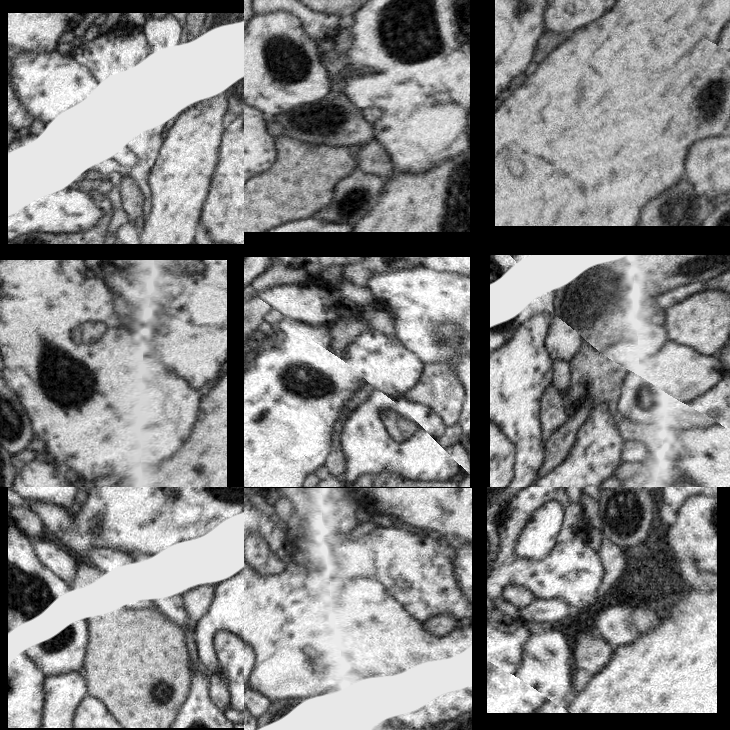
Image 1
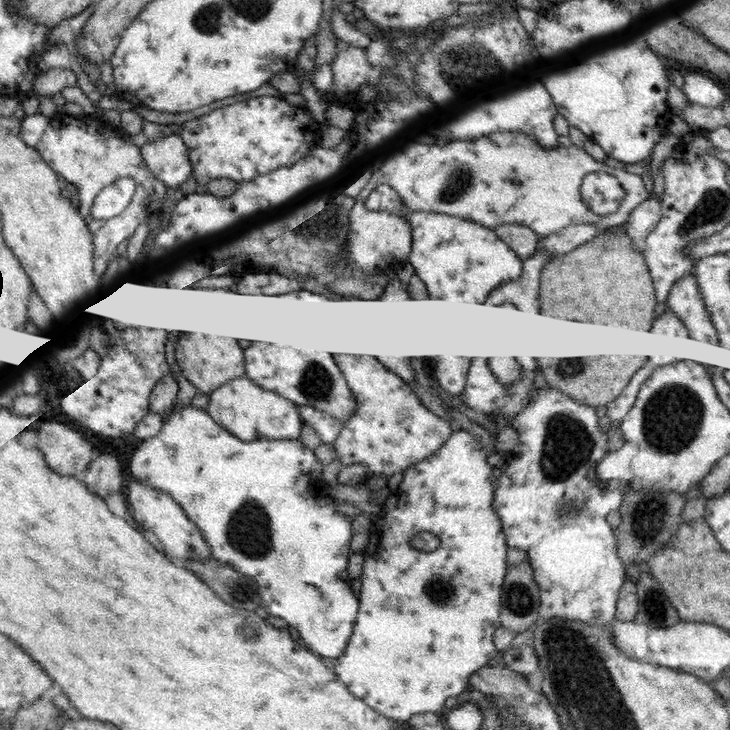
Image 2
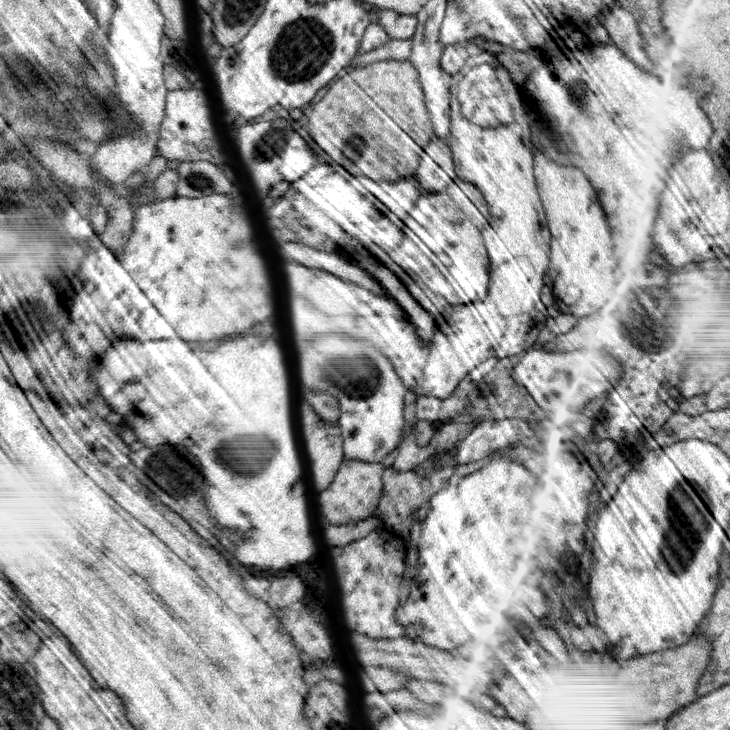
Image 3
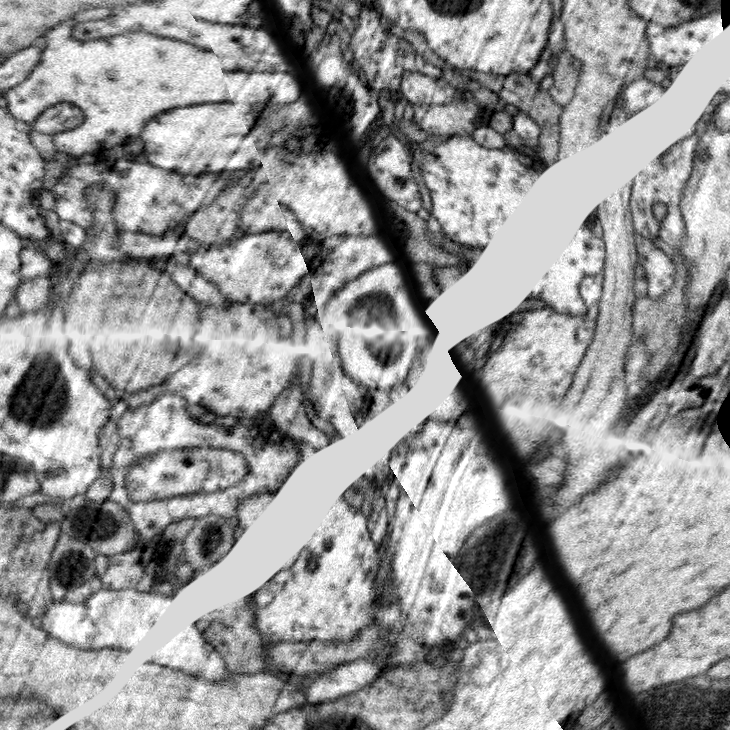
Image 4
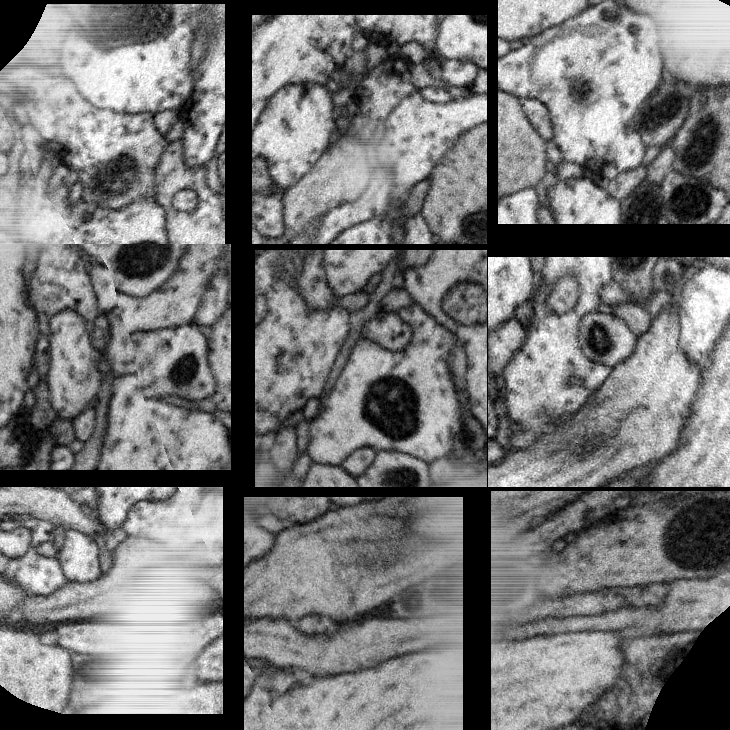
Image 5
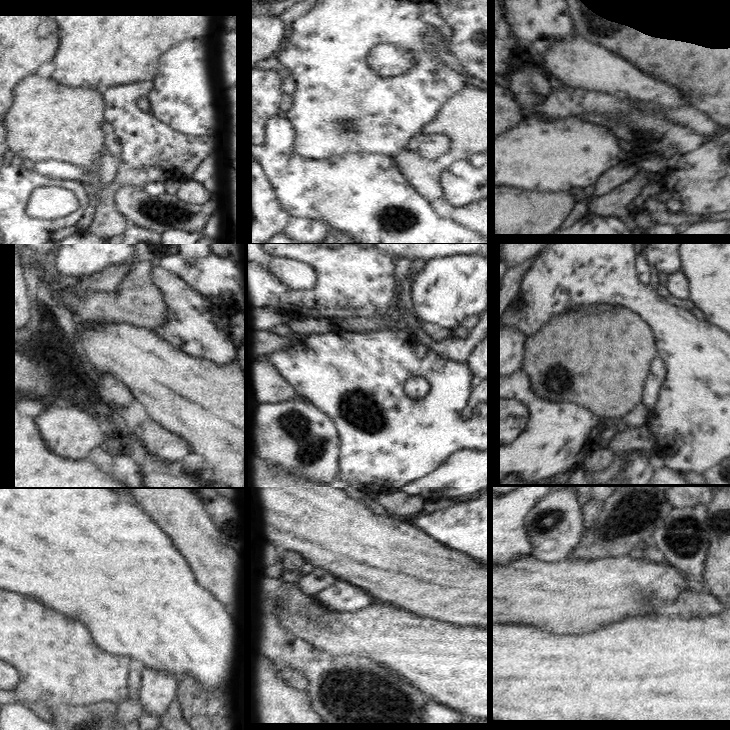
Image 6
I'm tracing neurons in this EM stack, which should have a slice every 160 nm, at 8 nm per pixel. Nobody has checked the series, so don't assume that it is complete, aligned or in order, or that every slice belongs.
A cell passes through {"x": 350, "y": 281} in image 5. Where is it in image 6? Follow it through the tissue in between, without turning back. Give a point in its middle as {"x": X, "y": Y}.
{"x": 449, "y": 290}

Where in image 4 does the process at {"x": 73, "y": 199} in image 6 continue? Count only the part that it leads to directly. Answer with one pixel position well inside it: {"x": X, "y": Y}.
{"x": 641, "y": 95}

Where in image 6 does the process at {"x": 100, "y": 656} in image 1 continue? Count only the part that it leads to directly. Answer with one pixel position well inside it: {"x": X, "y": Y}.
{"x": 590, "y": 374}

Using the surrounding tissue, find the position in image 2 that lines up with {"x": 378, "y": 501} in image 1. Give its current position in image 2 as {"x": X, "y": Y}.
{"x": 270, "y": 64}

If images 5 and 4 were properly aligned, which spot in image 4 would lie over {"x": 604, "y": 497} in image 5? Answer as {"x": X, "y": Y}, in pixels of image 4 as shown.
{"x": 368, "y": 647}

